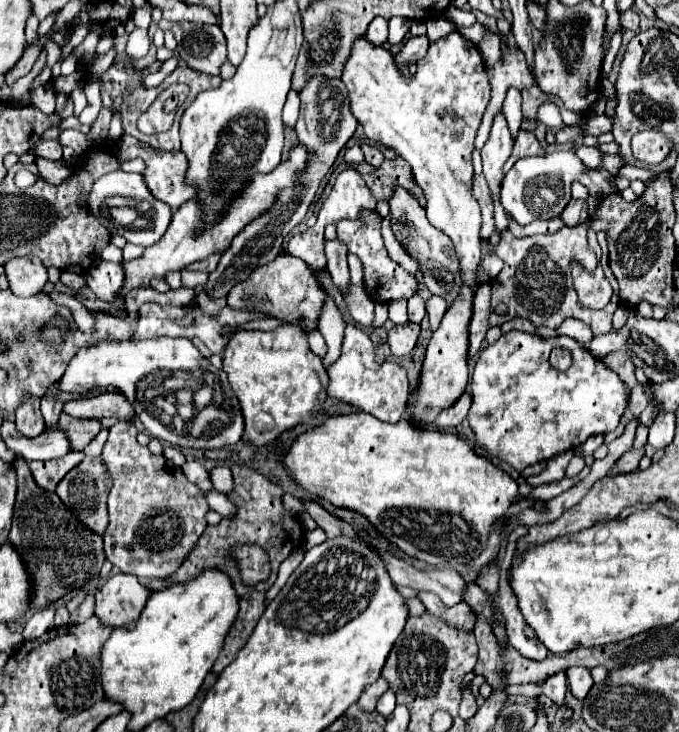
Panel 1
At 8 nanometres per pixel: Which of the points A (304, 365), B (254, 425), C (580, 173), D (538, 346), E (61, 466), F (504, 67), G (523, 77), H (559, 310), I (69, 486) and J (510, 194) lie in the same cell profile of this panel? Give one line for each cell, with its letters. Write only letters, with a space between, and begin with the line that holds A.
A B
C J
D
E
F G
H
I

